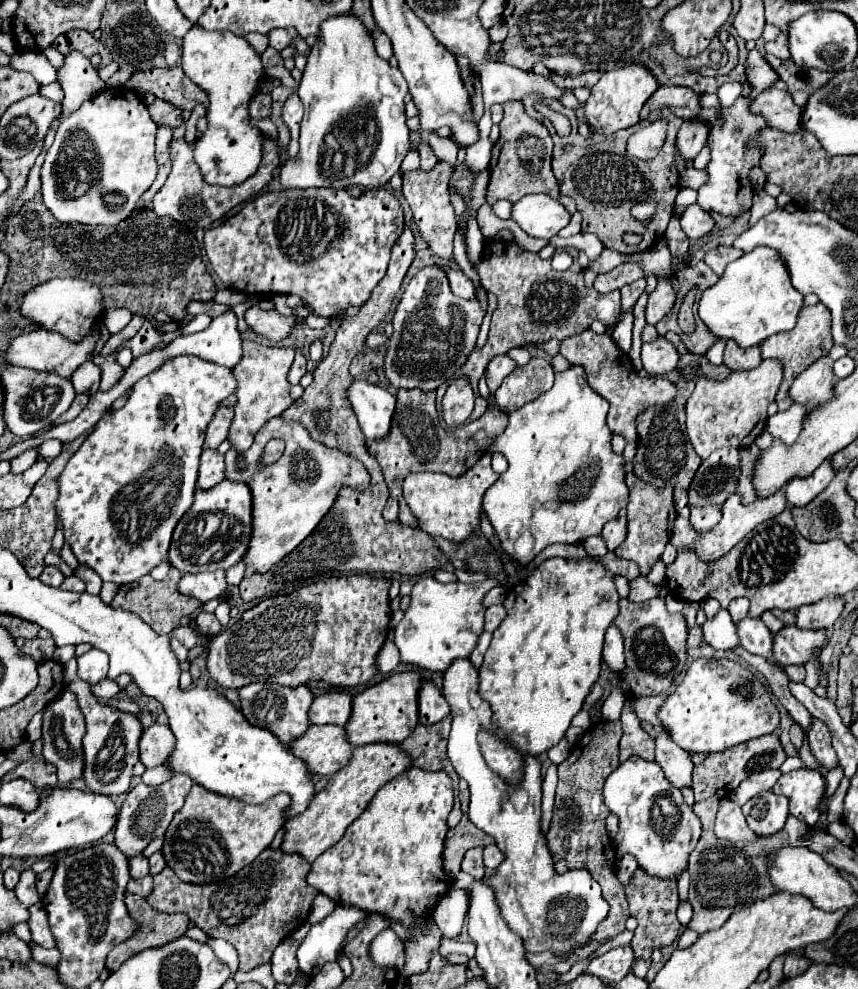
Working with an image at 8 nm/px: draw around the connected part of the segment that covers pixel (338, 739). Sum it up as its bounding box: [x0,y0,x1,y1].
[290,725,352,775]

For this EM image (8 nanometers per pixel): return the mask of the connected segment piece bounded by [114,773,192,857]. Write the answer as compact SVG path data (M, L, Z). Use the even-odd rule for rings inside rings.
M176 773L168 781L164 781L158 787L150 787L146 783L138 783L132 791L128 791L122 809L120 819L116 821L116 847L124 851L128 857L138 855L144 851L152 839L162 837L166 827L170 825L174 813L184 805L184 799L192 787L192 779L186 773Z

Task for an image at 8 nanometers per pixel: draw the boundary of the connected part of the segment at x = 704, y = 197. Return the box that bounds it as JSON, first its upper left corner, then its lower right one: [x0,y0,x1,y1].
[698,97,766,217]

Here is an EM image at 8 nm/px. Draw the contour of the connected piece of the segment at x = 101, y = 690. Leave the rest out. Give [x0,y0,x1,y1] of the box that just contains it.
[92,678,122,699]

